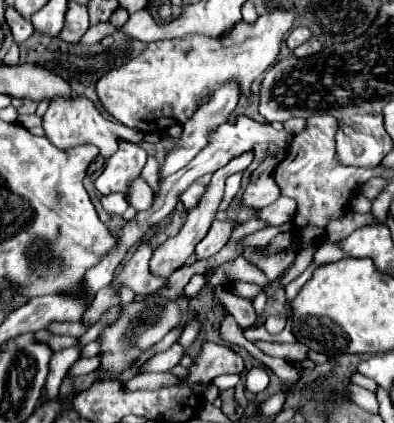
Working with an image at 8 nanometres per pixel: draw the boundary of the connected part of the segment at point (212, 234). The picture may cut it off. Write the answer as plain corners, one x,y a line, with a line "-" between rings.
214,219
212,221
212,229
208,231
208,235
196,245
196,257
198,259
208,259
212,255
216,255
232,237
232,231
238,227
238,221
220,221

